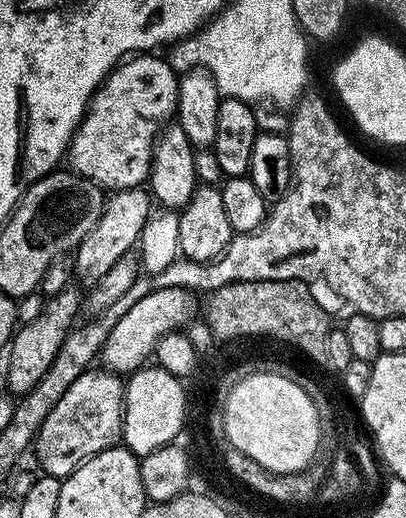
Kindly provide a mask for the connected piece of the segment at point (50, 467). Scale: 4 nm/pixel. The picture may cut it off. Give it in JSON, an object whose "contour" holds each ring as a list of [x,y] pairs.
{"contour":[[[89,368],[78,376],[55,404],[38,430],[34,451],[45,475],[61,480],[71,476],[81,462],[121,441],[124,429],[124,388],[121,375],[107,368]]]}

